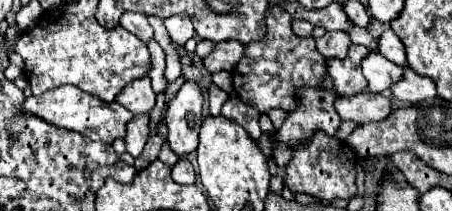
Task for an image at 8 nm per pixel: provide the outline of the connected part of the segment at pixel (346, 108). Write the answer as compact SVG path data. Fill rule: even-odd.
M359 93L359 95L351 95L351 97L337 97L335 99L335 111L339 111L341 121L353 121L357 125L365 125L365 123L379 123L385 117L389 117L391 113L391 101L379 93Z

